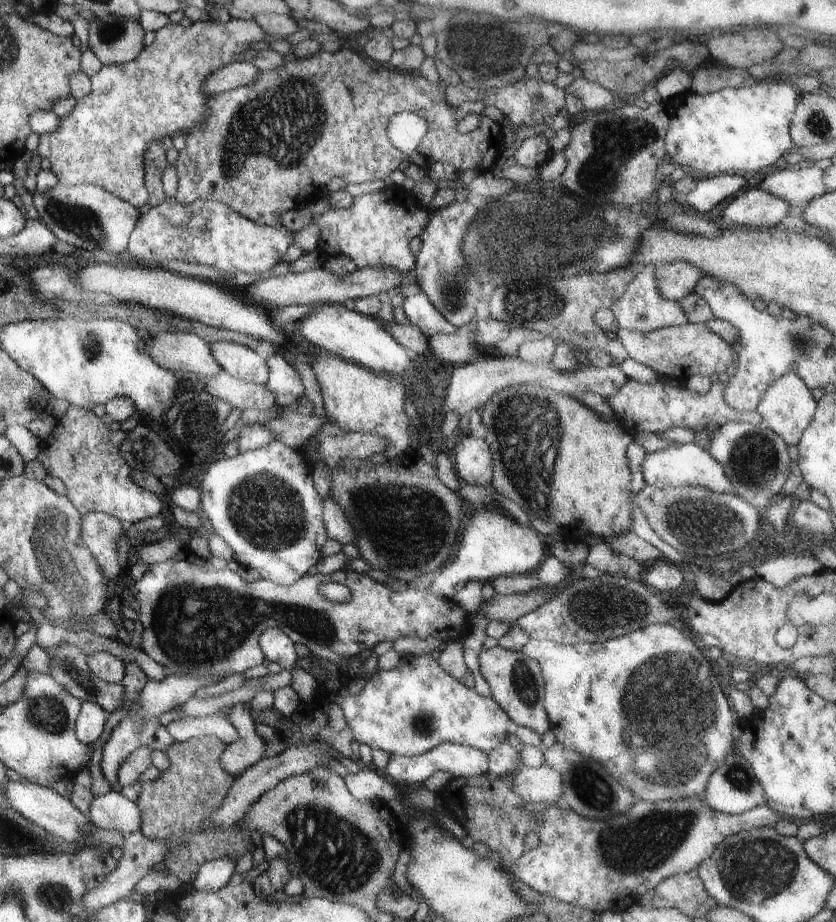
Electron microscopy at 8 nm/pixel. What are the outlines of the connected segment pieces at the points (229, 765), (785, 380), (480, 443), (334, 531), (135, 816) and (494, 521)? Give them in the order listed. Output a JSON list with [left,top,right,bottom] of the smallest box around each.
[[219,704,265,778],[755,372,817,446],[453,432,493,486],[323,494,357,546],[87,792,141,836],[429,504,547,600]]

